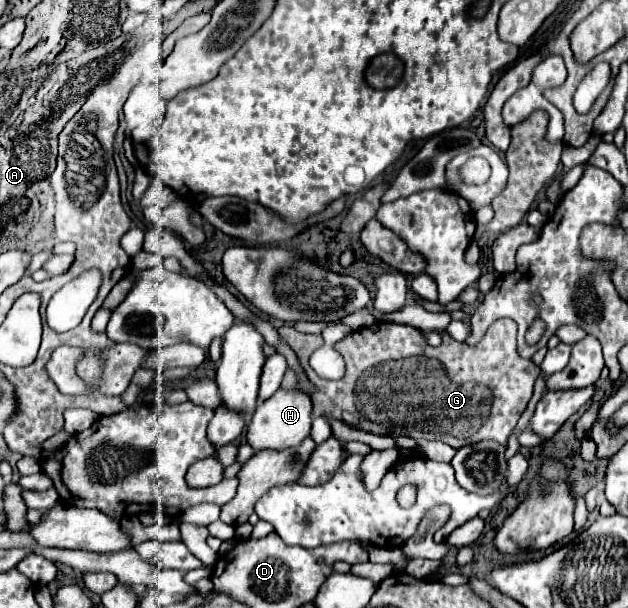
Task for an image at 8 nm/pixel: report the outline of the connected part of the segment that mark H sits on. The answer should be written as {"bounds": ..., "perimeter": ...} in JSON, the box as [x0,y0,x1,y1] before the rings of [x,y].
{"bounds":[247,391,313,451],"perimeter":[[[277,391],[273,397],[269,397],[267,401],[263,401],[249,425],[247,425],[247,443],[259,451],[259,449],[285,449],[285,447],[293,447],[293,445],[299,445],[305,437],[309,437],[309,431],[311,431],[311,421],[313,421],[313,415],[311,415],[311,399],[307,393],[301,393],[301,391]]]}

